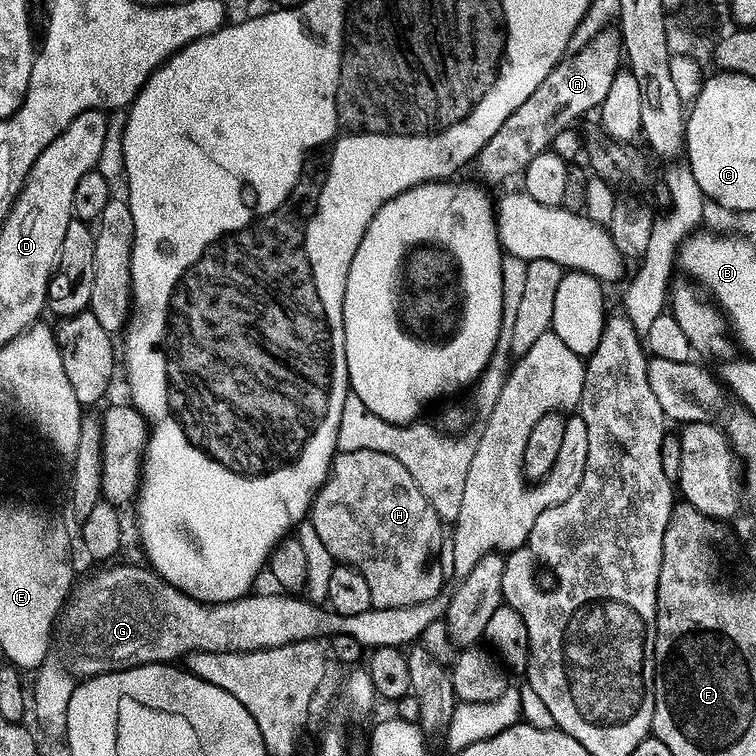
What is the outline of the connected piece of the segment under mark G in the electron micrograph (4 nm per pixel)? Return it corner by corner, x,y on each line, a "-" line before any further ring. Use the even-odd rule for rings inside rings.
120,564
100,572
89,584
79,585
70,604
72,617
68,620
68,660
77,677
101,676
107,672
121,672
143,664
172,664
183,661
191,652
253,652
263,648
277,648
303,640
319,641
320,636
331,638
350,634
366,650
390,646
403,649
421,639
426,626
441,619
448,610
448,596
441,594
421,604
407,604
397,608
367,608
362,614
343,616
327,606
296,594
255,596
249,594
225,604
203,604
200,600
181,592
175,583
167,584
151,567
139,568
136,564

